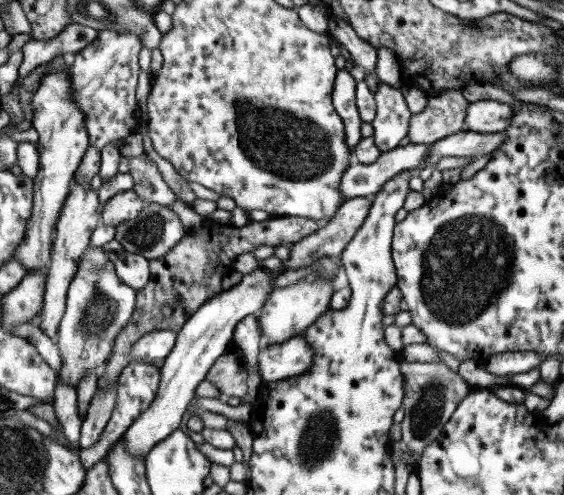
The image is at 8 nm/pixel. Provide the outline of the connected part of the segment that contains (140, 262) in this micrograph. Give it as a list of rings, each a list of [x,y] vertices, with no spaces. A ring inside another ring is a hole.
[[[127,252],[123,255],[123,259],[116,259],[114,253],[110,253],[110,256],[115,261],[115,273],[119,281],[134,290],[145,286],[149,279],[148,259],[142,255]]]

